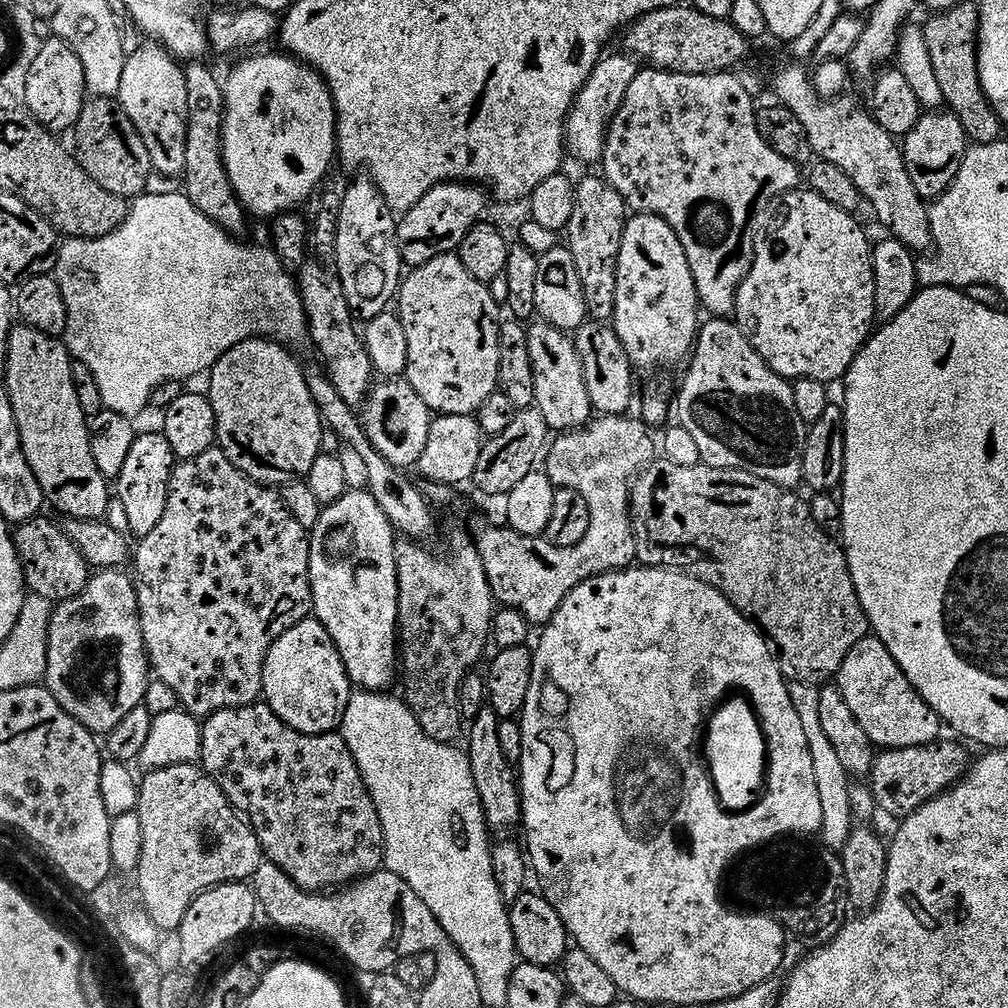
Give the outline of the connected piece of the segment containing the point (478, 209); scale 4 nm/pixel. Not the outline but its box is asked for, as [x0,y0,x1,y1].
[396,182,488,266]

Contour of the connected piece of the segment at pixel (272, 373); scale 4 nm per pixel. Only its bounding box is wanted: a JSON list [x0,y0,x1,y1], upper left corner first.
[210,338,325,486]

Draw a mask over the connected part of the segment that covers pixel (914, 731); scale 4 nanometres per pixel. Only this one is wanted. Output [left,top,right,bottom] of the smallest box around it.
[838,634,942,750]

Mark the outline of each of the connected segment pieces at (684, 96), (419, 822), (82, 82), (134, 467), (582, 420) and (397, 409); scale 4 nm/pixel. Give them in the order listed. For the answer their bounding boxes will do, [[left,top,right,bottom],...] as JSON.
[[602,70,801,318],[342,691,518,996],[24,38,87,134],[114,431,176,539],[526,320,594,432],[362,379,432,470]]

